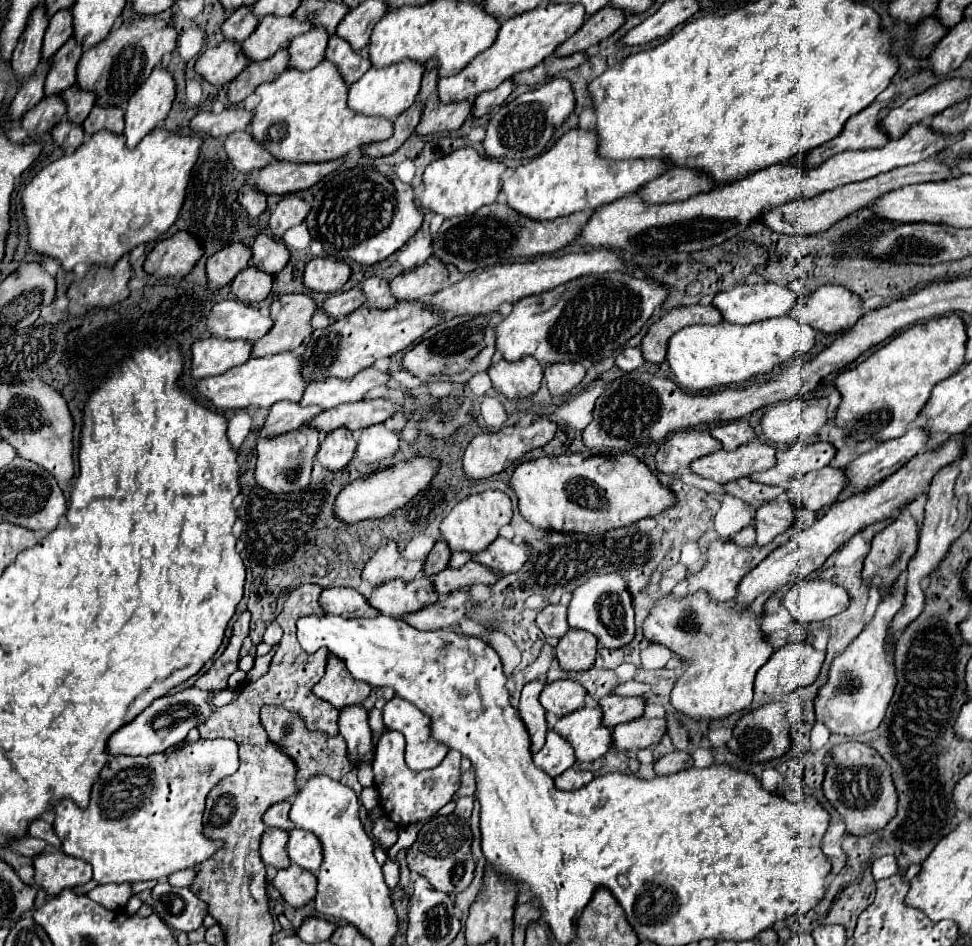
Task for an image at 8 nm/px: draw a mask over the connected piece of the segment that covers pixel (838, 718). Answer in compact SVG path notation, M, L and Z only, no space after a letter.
M896 580L892 588L882 596L878 608L868 622L868 626L848 644L848 648L838 654L828 672L828 682L818 690L814 698L816 720L826 724L834 734L864 734L876 730L886 716L886 708L896 688L896 668L894 668L894 648L888 648L888 628L892 618L904 606L904 584Z

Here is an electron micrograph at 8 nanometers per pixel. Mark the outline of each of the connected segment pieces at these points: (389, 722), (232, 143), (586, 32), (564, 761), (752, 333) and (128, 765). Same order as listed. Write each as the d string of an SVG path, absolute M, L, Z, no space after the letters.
M396 696L390 702L386 702L382 716L384 716L386 728L404 734L406 764L414 772L434 768L448 754L450 748L432 738L430 716L418 710L414 704Z
M246 130L234 132L226 138L226 154L232 160L234 168L246 174L254 174L260 168L268 166L276 158Z
M606 6L606 8L598 10L594 16L590 16L586 20L586 24L576 32L576 36L572 36L562 46L558 46L558 52L554 52L554 54L556 56L572 56L574 52L584 52L590 46L596 46L604 38L612 36L624 24L624 20L626 20L624 10Z
M548 728L546 744L538 754L534 754L534 764L540 766L548 776L556 778L564 770L568 770L574 762L576 762L576 756L572 746L552 728Z
M790 316L768 318L746 326L738 324L692 324L678 330L666 352L666 362L674 372L678 384L688 392L702 392L718 386L742 384L758 374L772 372L774 366L792 360L802 350L808 352L816 344L816 332L810 326L790 320Z
M196 740L182 742L174 750L166 750L152 756L114 756L106 762L98 774L90 804L80 808L72 800L58 800L54 804L54 832L62 840L62 850L76 858L88 860L94 868L94 880L98 884L122 884L138 880L162 880L172 872L192 868L210 858L222 842L212 842L202 834L204 800L226 774L238 768L238 748L234 740Z

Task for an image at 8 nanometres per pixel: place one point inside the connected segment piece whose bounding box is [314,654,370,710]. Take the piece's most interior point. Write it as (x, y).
(337, 686)

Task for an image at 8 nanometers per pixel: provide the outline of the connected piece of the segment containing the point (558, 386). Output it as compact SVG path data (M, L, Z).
M556 362L556 364L544 366L544 378L546 378L548 390L556 396L566 394L574 386L578 386L582 382L584 374L586 374L586 370L578 362Z

